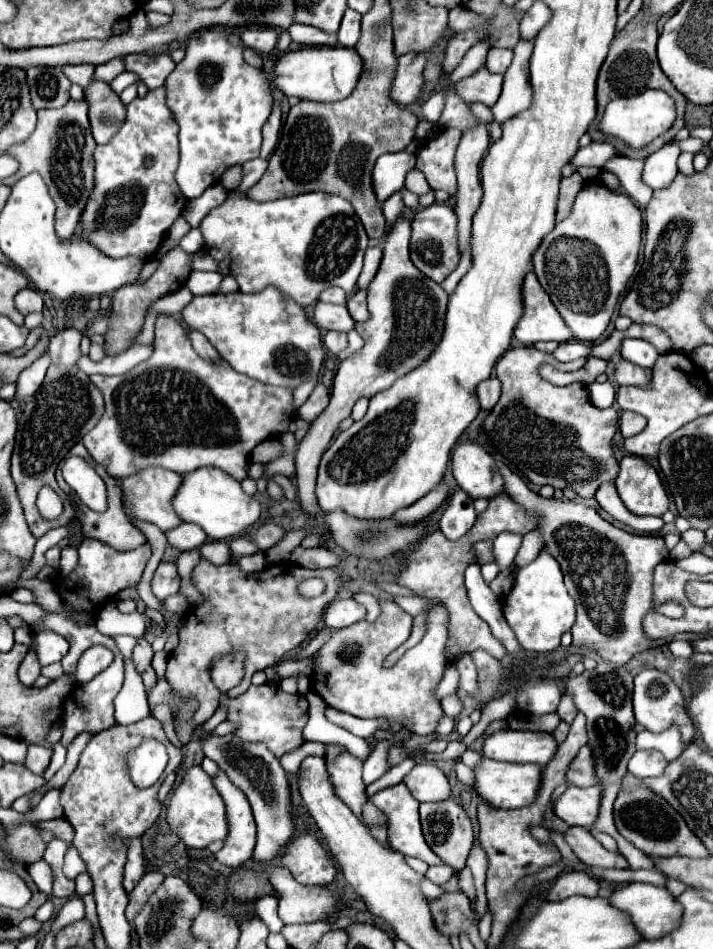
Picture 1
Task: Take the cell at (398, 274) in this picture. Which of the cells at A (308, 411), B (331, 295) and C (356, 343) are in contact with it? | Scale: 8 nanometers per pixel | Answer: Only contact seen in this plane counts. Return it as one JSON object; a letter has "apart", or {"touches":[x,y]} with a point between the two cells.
{"A":{"touches":[324,409]},"B":"apart","C":{"touches":[358,349]}}

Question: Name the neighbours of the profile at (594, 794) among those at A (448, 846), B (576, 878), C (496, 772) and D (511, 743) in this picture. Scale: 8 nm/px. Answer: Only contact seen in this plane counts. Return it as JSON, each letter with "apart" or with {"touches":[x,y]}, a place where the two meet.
{"A":"apart","B":"apart","C":"apart","D":"apart"}

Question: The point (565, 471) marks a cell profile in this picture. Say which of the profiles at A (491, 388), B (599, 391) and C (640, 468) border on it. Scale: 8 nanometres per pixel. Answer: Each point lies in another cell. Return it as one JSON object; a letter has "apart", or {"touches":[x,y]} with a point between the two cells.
{"A":{"touches":[500,393]},"B":{"touches":[592,401]},"C":{"touches":[618,472]}}

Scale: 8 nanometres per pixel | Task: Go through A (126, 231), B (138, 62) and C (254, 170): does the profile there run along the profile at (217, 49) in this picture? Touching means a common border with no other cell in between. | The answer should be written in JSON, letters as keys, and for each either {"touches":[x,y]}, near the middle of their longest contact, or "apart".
{"A":{"touches":[177,143]},"B":{"touches":[169,74]},"C":{"touches":[250,160]}}

